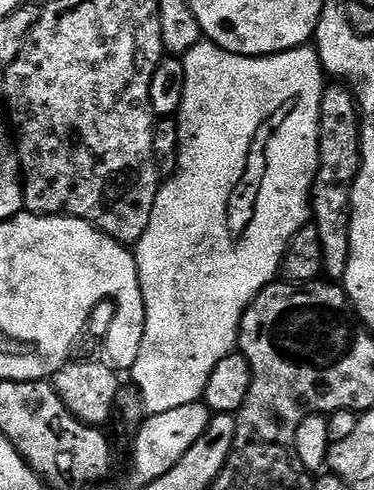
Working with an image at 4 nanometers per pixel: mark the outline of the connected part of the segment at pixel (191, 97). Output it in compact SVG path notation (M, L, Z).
M203 42L192 46L192 50L188 50L188 54L181 57L181 62L184 66L184 98L176 117L178 168L174 175L159 187L156 202L152 206L152 218L148 222L148 230L144 230L144 234L133 249L140 278L140 290L144 294L146 333L144 342L140 342L140 355L137 356L132 369L132 377L134 376L132 384L142 395L143 409L151 416L164 414L164 410L176 410L176 406L197 404L205 397L212 370L225 356L231 355L238 348L238 327L242 324L242 315L246 313L246 307L265 288L279 279L282 259L288 250L290 239L311 219L310 194L318 173L320 102L322 90L328 84L318 57L318 50L313 46L277 52L274 56L237 56L220 46Z

